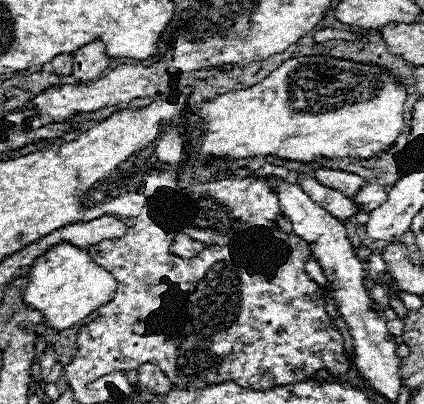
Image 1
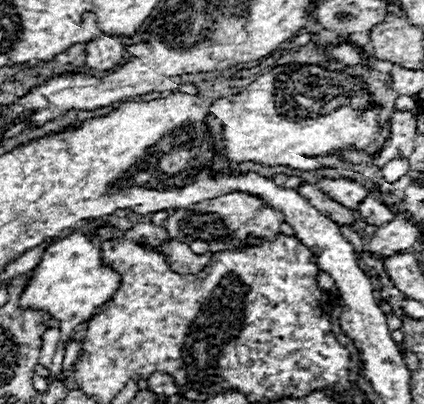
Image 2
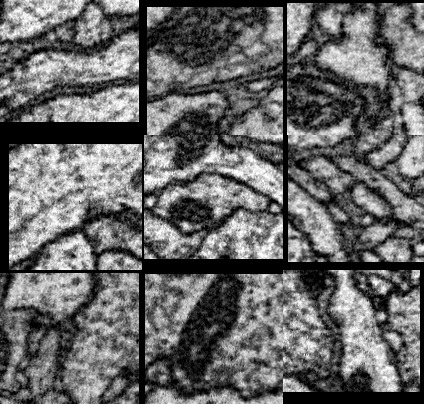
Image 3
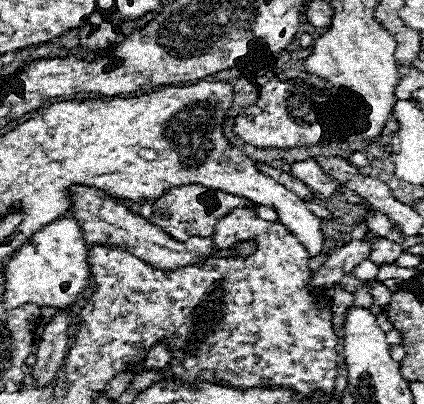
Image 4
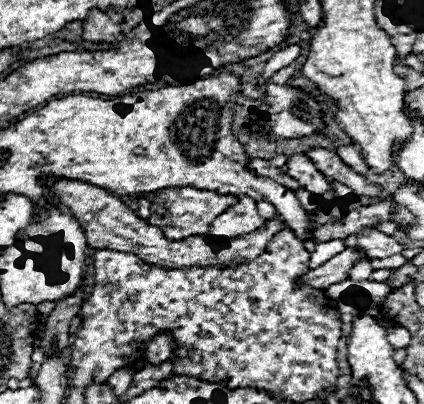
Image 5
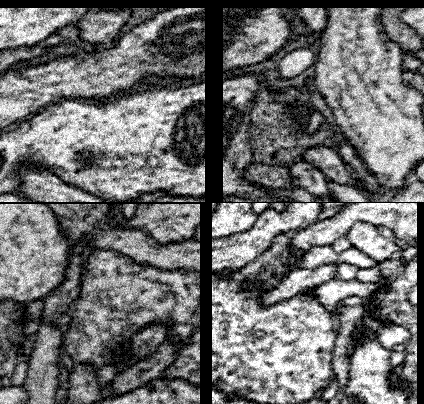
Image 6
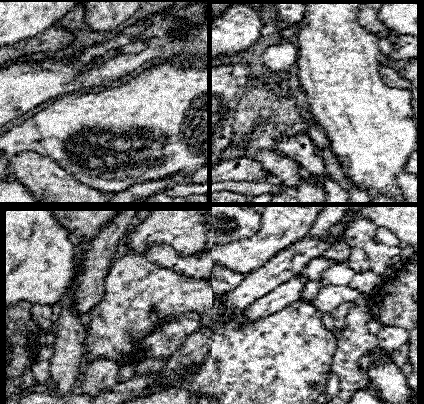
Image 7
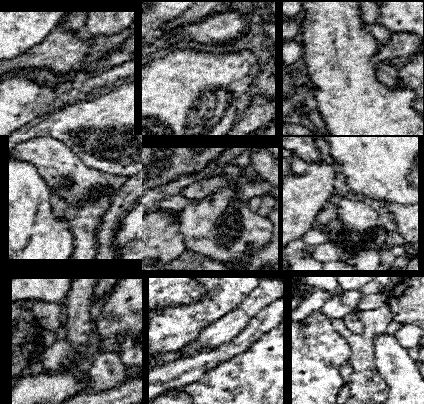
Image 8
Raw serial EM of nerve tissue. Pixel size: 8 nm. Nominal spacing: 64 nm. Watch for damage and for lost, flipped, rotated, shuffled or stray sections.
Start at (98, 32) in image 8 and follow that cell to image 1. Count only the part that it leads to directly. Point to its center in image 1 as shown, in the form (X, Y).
(90, 61)

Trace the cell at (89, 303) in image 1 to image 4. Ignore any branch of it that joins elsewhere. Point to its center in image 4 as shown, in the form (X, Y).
(52, 270)

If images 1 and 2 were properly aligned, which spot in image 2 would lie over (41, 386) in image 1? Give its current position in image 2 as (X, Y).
(53, 382)

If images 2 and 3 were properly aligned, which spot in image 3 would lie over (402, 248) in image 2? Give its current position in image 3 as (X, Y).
(397, 236)

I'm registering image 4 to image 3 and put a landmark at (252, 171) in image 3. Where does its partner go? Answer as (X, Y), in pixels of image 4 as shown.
(250, 182)

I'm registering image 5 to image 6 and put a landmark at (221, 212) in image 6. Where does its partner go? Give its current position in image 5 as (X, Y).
(228, 212)

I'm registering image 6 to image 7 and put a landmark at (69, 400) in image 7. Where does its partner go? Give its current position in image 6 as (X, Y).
(50, 393)

